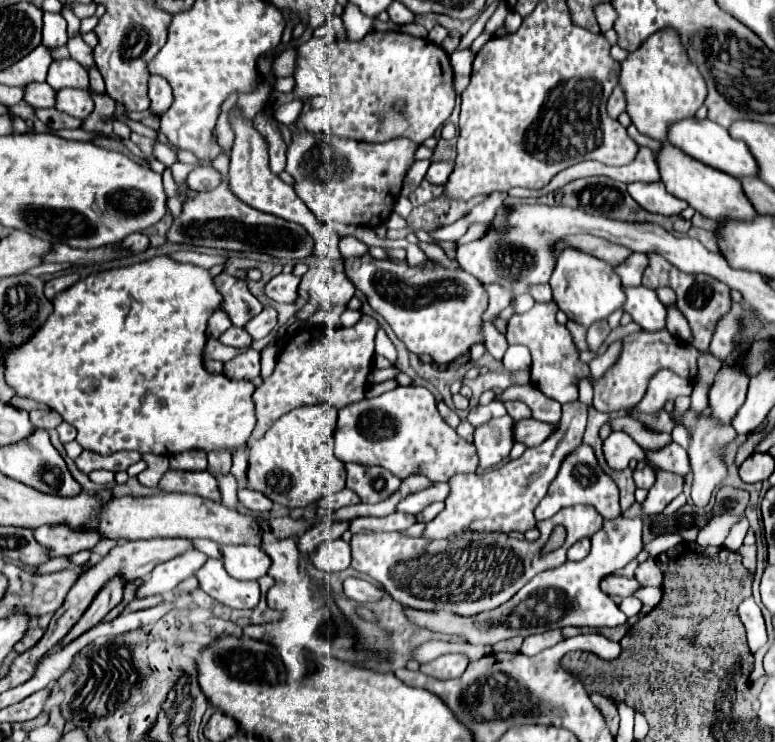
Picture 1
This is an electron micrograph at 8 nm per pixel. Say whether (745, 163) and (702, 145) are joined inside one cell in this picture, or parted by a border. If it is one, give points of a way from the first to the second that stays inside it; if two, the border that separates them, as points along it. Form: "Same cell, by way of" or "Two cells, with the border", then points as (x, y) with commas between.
Same cell, by way of (726, 151)

